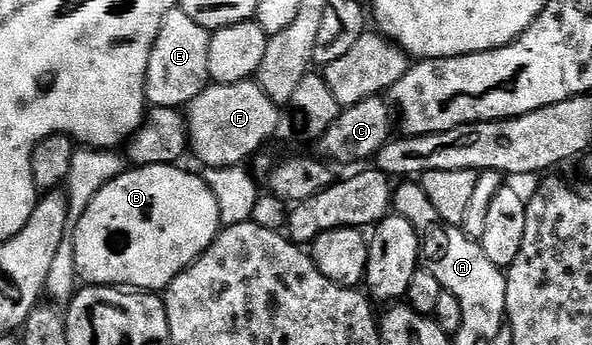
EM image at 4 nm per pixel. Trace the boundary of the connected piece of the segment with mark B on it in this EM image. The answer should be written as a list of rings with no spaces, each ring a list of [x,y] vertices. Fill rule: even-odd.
[[[130,167],[92,199],[72,234],[76,267],[83,282],[162,291],[213,243],[222,225],[217,197],[203,176],[178,168],[182,167]]]

